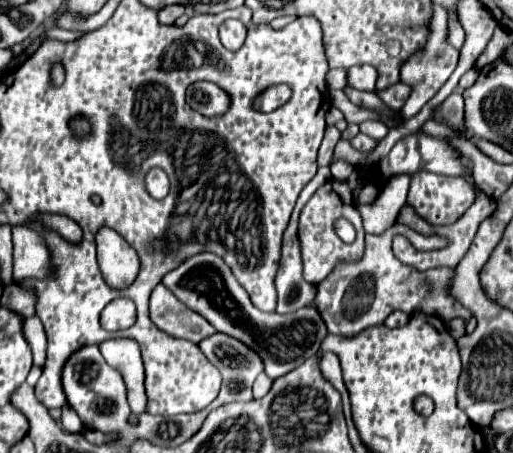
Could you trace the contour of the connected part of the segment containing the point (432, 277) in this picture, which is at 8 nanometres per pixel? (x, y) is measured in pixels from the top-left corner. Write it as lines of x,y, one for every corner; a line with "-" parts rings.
393,225
381,235
365,235
365,253
361,259
353,263
337,263
337,267
317,285
319,297
315,299
325,325
329,325
329,333
353,337
359,331
383,325
389,313
401,309
405,313
425,311
429,315
437,315
443,321
451,321
455,317
471,319
471,313
461,307
459,301
447,295
445,285
453,269
429,269
429,271
413,271
413,267
401,263
391,251
391,239
397,233
407,231
403,225

